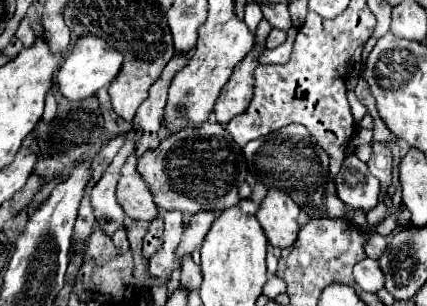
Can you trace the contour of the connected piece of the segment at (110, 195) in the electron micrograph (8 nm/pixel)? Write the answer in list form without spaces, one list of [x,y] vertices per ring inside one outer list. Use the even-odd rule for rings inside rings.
[[[129,131],[125,135],[123,147],[119,149],[113,163],[107,167],[107,171],[103,173],[103,177],[99,179],[99,183],[91,191],[91,203],[93,203],[95,221],[103,227],[103,231],[107,235],[113,235],[125,221],[123,209],[119,207],[119,203],[115,199],[115,187],[117,187],[119,171],[121,171],[123,163],[127,161],[127,157],[131,153],[135,153],[135,139],[139,139],[139,131]]]

